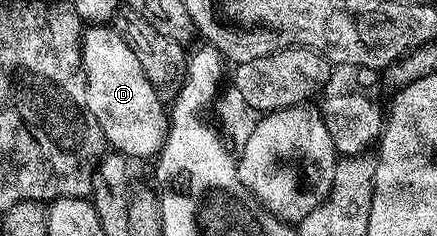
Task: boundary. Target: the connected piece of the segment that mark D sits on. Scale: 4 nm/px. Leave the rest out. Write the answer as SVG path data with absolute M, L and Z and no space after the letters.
M109 24L90 25L81 35L81 63L87 84L87 108L99 120L106 143L129 160L152 159L160 154L169 135L167 106L151 88L151 80L143 76L139 59L120 29Z

